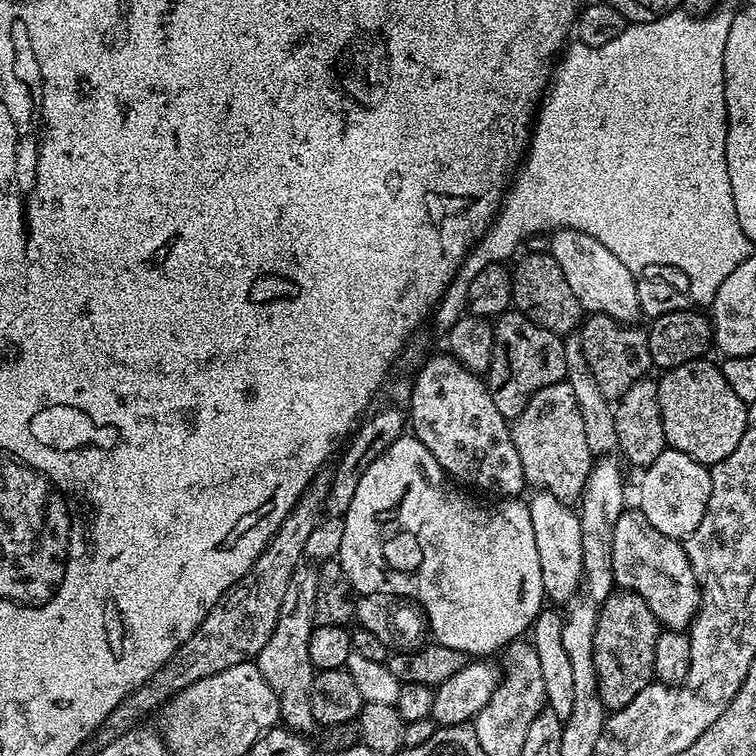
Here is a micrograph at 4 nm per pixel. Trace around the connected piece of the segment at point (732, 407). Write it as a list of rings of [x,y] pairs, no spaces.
[[[701,358],[677,368],[669,368],[661,375],[664,377],[659,377],[658,380],[658,406],[665,445],[705,466],[722,462],[722,458],[730,458],[730,454],[734,454],[734,446],[742,442],[742,434],[748,428],[749,409],[749,405],[744,404],[742,398],[734,394],[734,390],[730,390],[730,382],[726,382],[723,371],[717,365],[715,368],[710,361],[711,359]]]

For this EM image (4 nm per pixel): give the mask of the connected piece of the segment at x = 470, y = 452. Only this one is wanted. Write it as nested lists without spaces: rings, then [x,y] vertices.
[[[451,354],[432,356],[420,368],[416,381],[412,384],[412,416],[410,412],[410,428],[416,439],[434,454],[438,466],[452,479],[469,489],[481,488],[484,492],[493,492],[496,498],[516,498],[526,488],[522,458],[518,458],[518,450],[514,450],[512,429],[509,421],[498,414],[498,406],[494,406],[494,398],[490,398],[488,385],[477,373],[463,368]]]

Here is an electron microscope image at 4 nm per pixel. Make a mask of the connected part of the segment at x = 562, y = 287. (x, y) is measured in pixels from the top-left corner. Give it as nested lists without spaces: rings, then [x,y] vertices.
[[[527,253],[516,262],[516,268],[511,269],[515,311],[530,318],[530,322],[538,322],[538,326],[550,330],[558,337],[564,338],[575,333],[581,327],[586,313],[578,298],[574,298],[574,290],[570,290],[570,282],[566,282],[566,274],[562,274],[560,263],[549,253]]]

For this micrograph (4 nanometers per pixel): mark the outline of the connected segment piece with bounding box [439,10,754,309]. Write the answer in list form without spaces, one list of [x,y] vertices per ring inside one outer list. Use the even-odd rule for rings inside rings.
[[[677,10],[671,12],[666,18],[658,18],[658,22],[628,24],[624,32],[618,34],[614,42],[606,42],[606,46],[591,48],[579,42],[567,45],[562,59],[555,65],[546,99],[541,103],[538,115],[535,117],[526,149],[526,159],[519,165],[497,211],[496,219],[492,221],[483,237],[476,241],[471,252],[464,257],[464,263],[456,271],[455,279],[445,290],[439,304],[461,304],[467,309],[470,282],[474,282],[474,278],[478,278],[478,274],[482,274],[486,266],[504,264],[507,256],[515,257],[516,247],[518,250],[524,240],[532,235],[548,234],[557,228],[569,228],[590,234],[590,238],[602,242],[602,246],[606,246],[606,250],[610,250],[610,254],[614,254],[614,258],[618,258],[618,262],[622,262],[622,266],[626,266],[634,274],[641,273],[648,264],[661,264],[675,271],[677,268],[685,276],[683,279],[686,281],[691,303],[696,306],[711,305],[718,286],[722,286],[722,282],[726,282],[726,278],[730,278],[730,274],[734,274],[734,270],[738,270],[738,266],[742,266],[744,259],[754,252],[754,245],[748,241],[738,222],[738,210],[734,210],[734,194],[730,190],[730,170],[726,170],[728,107],[724,97],[724,55],[733,13],[720,11],[716,10],[711,14],[699,16]]]

